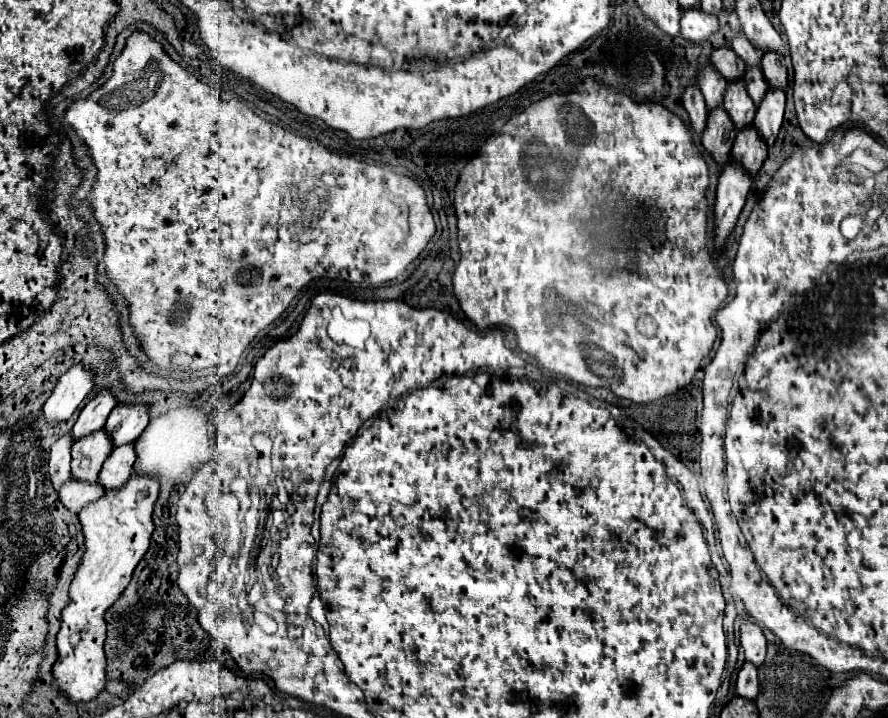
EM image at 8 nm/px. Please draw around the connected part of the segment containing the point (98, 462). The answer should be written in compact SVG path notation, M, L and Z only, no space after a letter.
M102 430L72 444L72 478L80 482L96 482L104 460L112 452L112 440Z

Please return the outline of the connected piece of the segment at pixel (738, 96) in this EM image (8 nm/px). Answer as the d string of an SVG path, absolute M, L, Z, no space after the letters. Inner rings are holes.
M734 82L728 86L726 96L724 96L724 110L736 124L736 130L752 126L752 120L756 116L756 106L746 94L746 88L742 82Z

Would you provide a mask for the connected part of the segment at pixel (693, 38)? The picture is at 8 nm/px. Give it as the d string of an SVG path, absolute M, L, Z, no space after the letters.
M702 10L686 12L680 20L680 34L690 42L702 42L718 32L718 18L710 16Z

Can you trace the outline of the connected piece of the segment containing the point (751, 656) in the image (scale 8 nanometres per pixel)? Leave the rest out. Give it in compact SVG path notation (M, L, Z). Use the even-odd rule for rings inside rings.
M744 622L740 628L740 644L746 656L746 662L752 662L754 666L760 666L766 656L766 638L762 634L762 628L754 622Z

